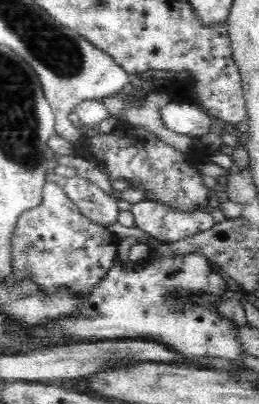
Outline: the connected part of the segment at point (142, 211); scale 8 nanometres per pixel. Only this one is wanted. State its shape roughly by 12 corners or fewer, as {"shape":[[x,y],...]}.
{"shape":[[140,201],[135,226],[166,243],[216,224],[209,212],[176,215]]}

